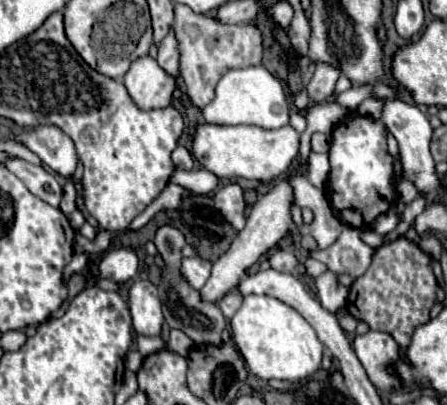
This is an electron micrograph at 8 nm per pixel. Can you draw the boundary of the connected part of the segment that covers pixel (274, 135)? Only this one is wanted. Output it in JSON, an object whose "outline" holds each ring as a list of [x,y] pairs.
{"outline":[[[212,123],[198,125],[194,135],[192,153],[194,157],[216,177],[244,177],[244,179],[274,179],[286,175],[298,159],[300,133],[286,125],[282,129],[262,129],[262,127],[218,127]]]}

